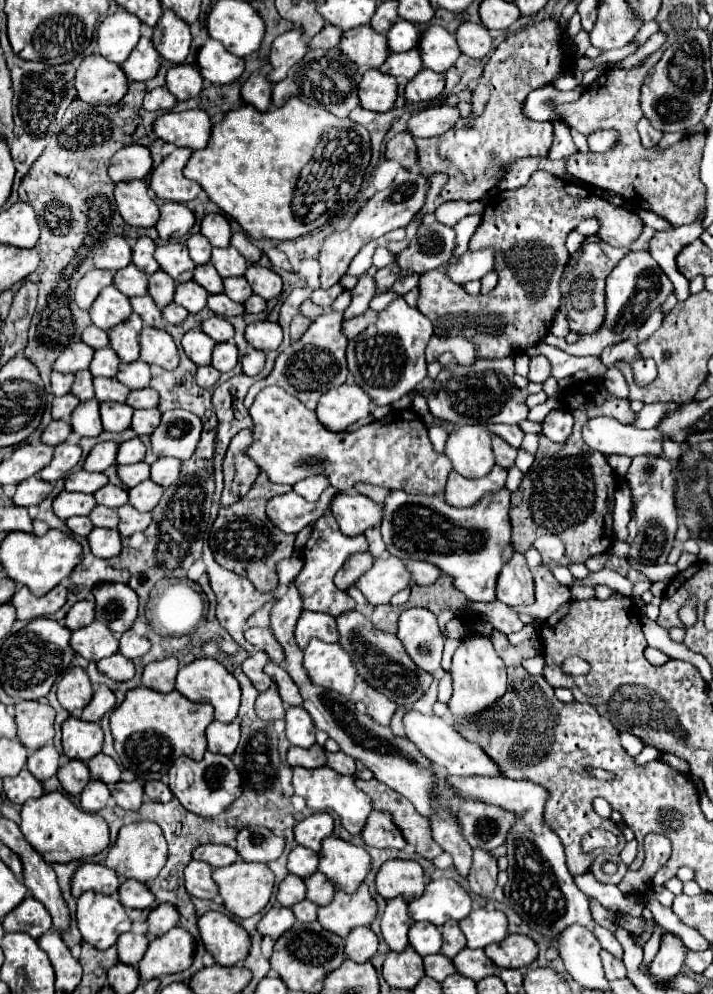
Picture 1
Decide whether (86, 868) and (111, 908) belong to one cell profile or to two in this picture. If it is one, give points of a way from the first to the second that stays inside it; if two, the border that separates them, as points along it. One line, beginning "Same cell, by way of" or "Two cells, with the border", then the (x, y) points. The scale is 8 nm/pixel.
Two cells, with the border (76, 900), (87, 891), (103, 893), (103, 895), (117, 895)

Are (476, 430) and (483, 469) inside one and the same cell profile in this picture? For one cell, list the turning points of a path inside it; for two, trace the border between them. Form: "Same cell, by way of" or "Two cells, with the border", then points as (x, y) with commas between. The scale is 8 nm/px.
Same cell, by way of (477, 468)

